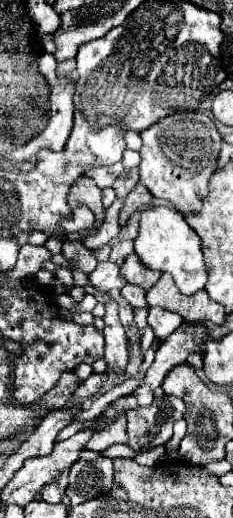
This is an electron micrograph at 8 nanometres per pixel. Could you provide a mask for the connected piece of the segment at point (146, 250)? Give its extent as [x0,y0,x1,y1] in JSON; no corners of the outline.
[133,205,207,295]

